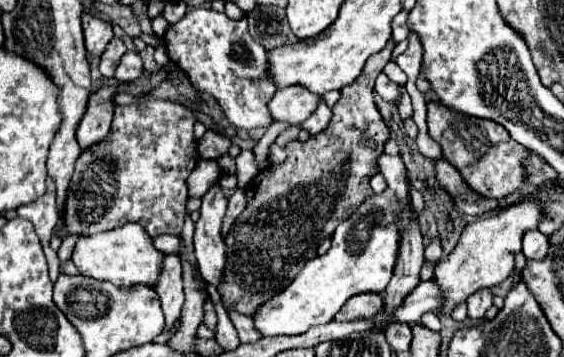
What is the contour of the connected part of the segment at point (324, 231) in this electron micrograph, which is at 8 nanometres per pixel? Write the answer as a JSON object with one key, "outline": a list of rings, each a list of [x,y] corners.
{"outline":[[[388,42],[382,52],[374,54],[366,62],[362,76],[358,76],[354,84],[342,88],[342,98],[332,108],[332,120],[326,130],[306,142],[290,142],[286,146],[288,158],[278,166],[268,166],[266,170],[258,172],[258,176],[246,186],[248,204],[226,234],[226,268],[222,284],[218,284],[222,306],[226,310],[234,308],[236,312],[254,316],[254,312],[258,312],[258,308],[266,300],[270,300],[270,296],[276,296],[278,292],[282,292],[282,288],[286,288],[286,284],[290,284],[290,280],[294,280],[294,276],[304,268],[306,260],[318,256],[320,242],[332,238],[336,226],[346,220],[366,198],[374,194],[370,188],[370,178],[378,174],[376,162],[378,156],[382,156],[384,152],[384,144],[390,140],[390,128],[382,120],[372,100],[372,94],[374,80],[380,70],[388,64],[392,48],[394,44]]]}

